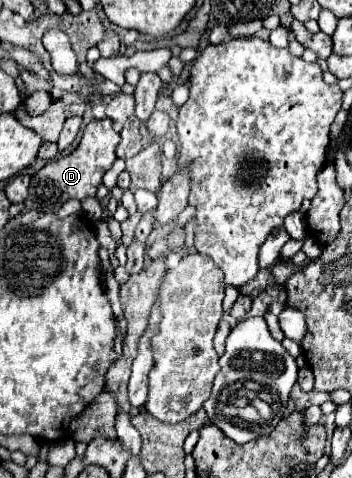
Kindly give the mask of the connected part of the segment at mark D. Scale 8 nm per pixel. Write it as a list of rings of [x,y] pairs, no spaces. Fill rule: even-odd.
[[[92,120],[84,132],[80,144],[66,156],[60,156],[52,162],[48,162],[44,168],[38,170],[38,174],[30,182],[30,194],[24,202],[26,210],[38,210],[38,212],[52,212],[62,202],[76,198],[84,200],[88,196],[96,194],[96,188],[102,184],[104,166],[112,166],[116,160],[116,148],[120,144],[120,134],[114,130],[112,120]]]

